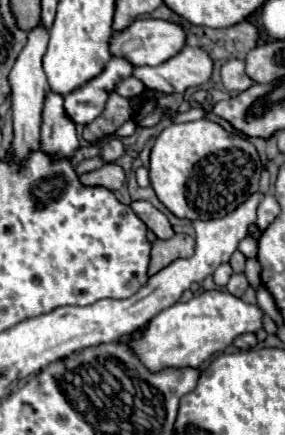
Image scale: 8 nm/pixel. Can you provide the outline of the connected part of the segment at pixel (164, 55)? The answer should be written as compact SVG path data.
M136 19L122 31L114 31L110 51L114 57L122 57L132 65L160 65L174 57L184 47L184 31L180 25L164 19Z

